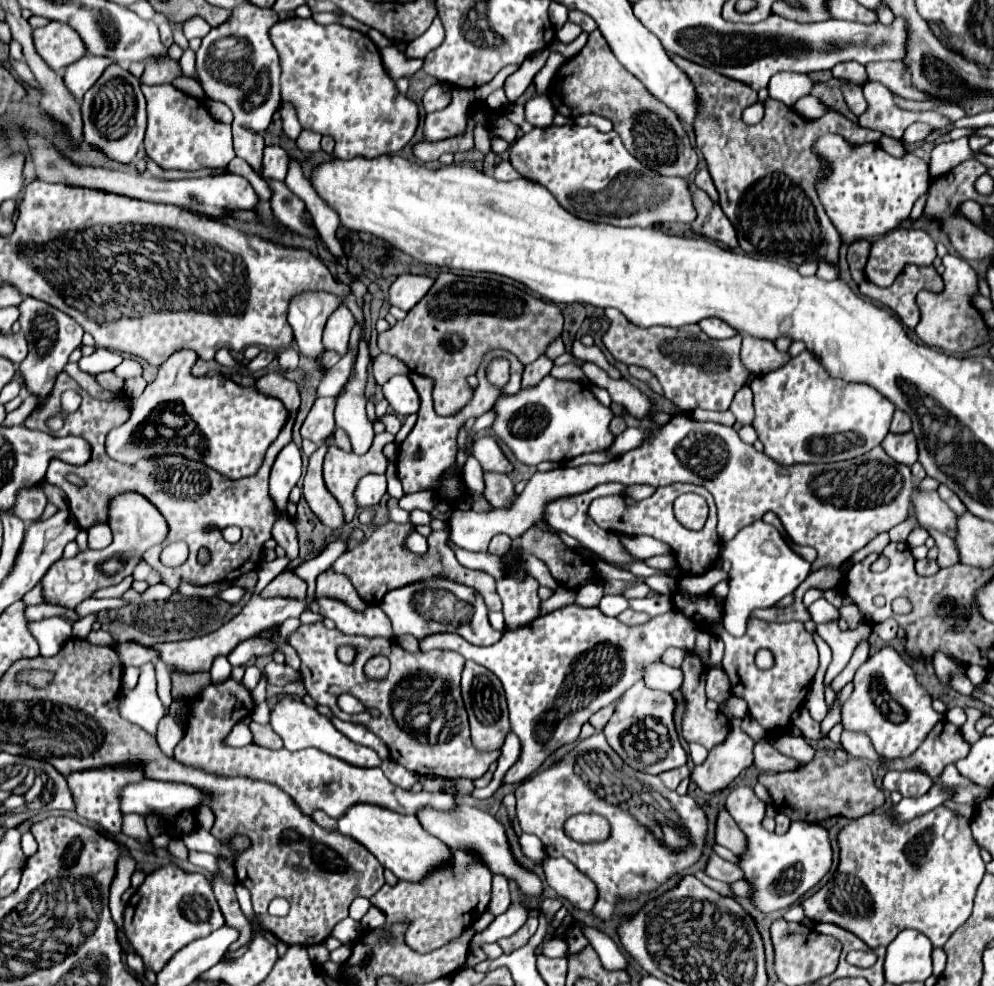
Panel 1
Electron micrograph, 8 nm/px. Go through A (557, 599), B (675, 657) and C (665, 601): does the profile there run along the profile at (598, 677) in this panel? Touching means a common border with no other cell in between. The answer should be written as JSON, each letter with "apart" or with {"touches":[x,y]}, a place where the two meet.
{"A":{"touches":[556,609]},"B":{"touches":[669,647]},"C":{"touches":[663,613]}}

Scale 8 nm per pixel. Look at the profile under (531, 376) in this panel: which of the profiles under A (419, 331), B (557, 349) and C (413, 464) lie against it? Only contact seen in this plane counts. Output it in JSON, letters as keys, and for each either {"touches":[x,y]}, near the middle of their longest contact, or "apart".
{"A":{"touches":[534,360]},"B":{"touches":[549,358]},"C":{"touches":[521,378]}}

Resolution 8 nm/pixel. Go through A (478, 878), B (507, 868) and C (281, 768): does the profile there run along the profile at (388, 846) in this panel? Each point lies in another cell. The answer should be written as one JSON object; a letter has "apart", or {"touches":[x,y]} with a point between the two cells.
{"A":{"touches":[430,870]},"B":{"touches":[430,833]},"C":{"touches":[377,805]}}

